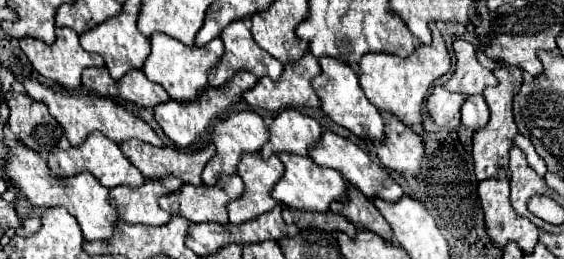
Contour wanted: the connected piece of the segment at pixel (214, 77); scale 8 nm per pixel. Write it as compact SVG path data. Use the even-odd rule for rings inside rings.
M243 19L229 23L221 31L221 39L225 43L225 55L221 61L209 69L209 85L221 87L233 73L249 71L255 77L269 75L271 79L279 79L283 73L283 63L263 51L251 37L251 31Z

